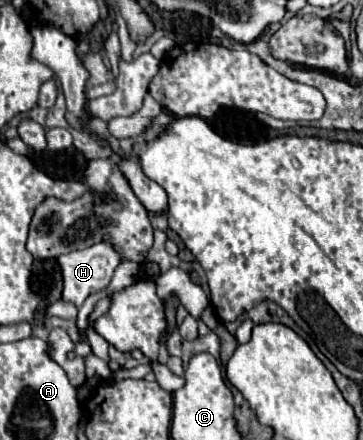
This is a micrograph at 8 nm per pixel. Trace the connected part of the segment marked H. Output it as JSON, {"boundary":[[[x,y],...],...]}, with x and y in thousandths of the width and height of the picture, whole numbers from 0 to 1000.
{"boundary":[[[270,552],[165,580],[160,598],[174,630],[171,680],[220,700],[253,666],[292,657],[314,611],[331,602],[331,580],[309,557]]]}

